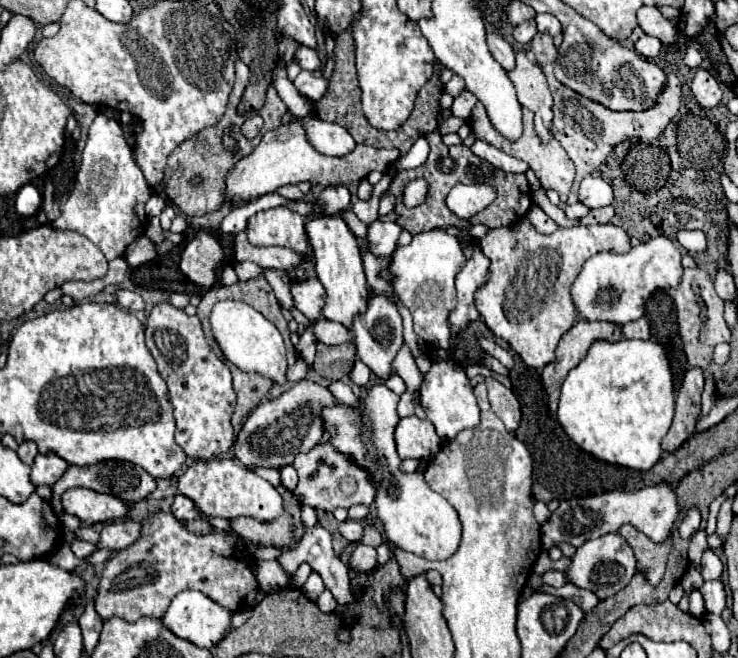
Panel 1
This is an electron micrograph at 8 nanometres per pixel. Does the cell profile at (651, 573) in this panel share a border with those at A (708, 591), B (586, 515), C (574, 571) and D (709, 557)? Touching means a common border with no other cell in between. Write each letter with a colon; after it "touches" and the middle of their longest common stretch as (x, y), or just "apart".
A: apart
B: touches (643, 533)
C: touches (630, 548)
D: apart

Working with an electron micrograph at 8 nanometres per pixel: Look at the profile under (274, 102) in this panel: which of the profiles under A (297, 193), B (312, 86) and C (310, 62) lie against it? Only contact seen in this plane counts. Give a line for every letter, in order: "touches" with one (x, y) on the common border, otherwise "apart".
A: apart
B: apart
C: apart

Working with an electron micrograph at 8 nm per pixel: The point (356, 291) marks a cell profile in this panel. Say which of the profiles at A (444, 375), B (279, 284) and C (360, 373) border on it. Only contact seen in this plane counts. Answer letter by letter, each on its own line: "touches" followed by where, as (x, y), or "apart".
A: apart
B: apart
C: apart

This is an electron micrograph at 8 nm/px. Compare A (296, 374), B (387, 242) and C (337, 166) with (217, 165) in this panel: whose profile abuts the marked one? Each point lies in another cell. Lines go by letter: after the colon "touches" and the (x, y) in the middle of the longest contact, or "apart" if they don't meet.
A: apart
B: apart
C: touches (234, 165)

